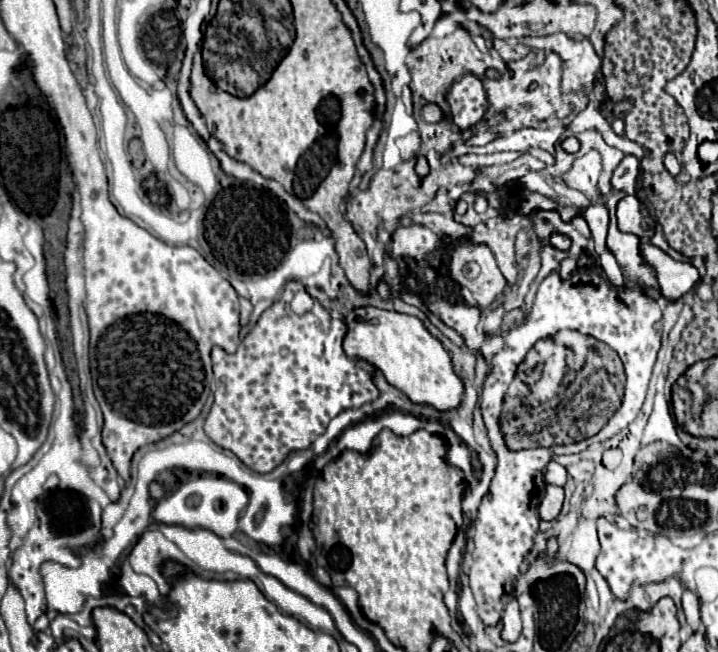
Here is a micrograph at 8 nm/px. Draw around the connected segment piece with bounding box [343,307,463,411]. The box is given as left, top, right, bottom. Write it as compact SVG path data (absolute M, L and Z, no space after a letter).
M357 307L349 311L343 321L347 325L347 335L343 339L345 353L375 365L375 369L413 403L427 403L439 411L455 409L461 403L463 383L453 373L449 353L417 317L377 307Z

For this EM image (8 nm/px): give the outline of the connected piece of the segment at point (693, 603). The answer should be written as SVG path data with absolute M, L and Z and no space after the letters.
M691 589L683 591L683 611L687 615L687 623L693 627L693 631L699 629L699 599Z

